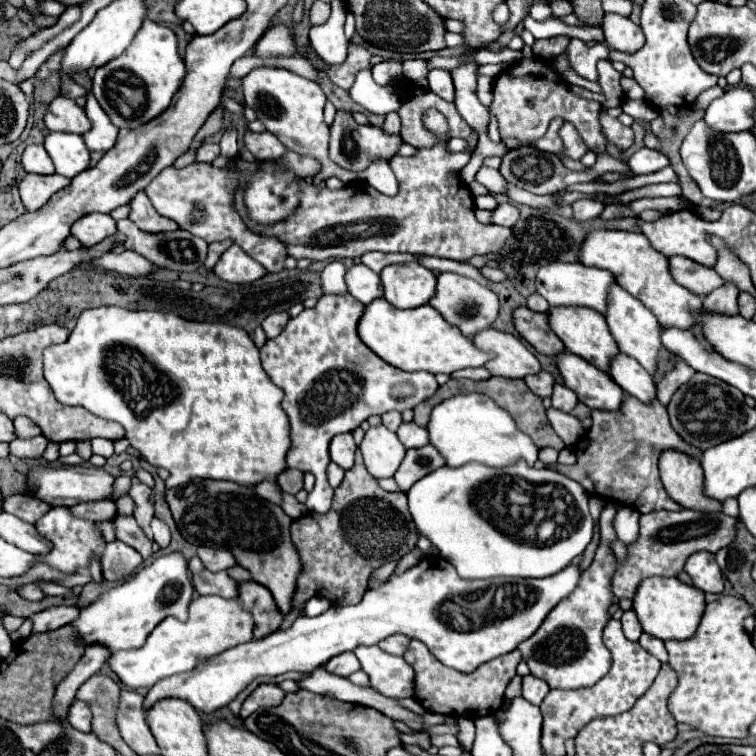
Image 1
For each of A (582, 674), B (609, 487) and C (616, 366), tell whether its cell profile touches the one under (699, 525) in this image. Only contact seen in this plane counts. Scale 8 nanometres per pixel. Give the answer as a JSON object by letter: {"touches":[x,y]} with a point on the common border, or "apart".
{"A":{"touches":[611,577]},"B":{"touches":[661,510]},"C":"apart"}

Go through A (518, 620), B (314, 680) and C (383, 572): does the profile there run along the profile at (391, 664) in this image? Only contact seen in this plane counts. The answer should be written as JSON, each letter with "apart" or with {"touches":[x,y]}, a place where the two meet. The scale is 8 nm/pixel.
{"A":{"touches":[365,645]},"B":{"touches":[382,693]},"C":"apart"}

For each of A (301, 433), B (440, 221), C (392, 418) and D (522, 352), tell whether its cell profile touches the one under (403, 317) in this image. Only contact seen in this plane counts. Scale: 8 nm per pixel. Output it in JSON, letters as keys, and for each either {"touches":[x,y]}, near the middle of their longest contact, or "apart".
{"A":{"touches":[379,355]},"B":"apart","C":"apart","D":{"touches":[482,350]}}

